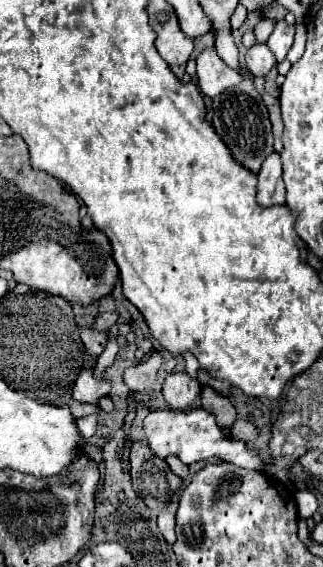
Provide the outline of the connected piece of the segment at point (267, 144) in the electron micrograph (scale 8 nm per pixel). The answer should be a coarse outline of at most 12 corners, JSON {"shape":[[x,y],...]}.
{"shape":[[253,80],[213,98],[213,128],[231,156],[259,172],[273,152]]}

